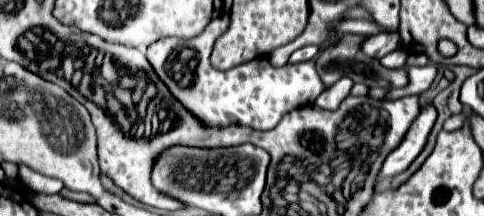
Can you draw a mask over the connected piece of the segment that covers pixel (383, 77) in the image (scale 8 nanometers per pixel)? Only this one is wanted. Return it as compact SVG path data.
M343 35L341 43L337 47L331 47L331 49L323 51L317 57L317 71L319 71L319 75L321 75L325 85L333 85L341 77L351 77L355 83L365 83L367 87L383 87L383 89L405 87L409 83L409 77L407 77L405 69L387 69L377 59L365 57L359 51L359 43L361 41L363 41L363 35Z

